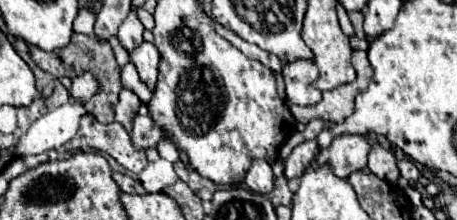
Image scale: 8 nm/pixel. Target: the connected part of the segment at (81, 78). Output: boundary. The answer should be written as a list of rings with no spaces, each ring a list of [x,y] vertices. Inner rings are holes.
[[[82,73],[70,79],[72,87],[70,87],[70,95],[78,101],[78,103],[86,103],[92,95],[96,95],[98,89],[98,81],[92,73]]]

